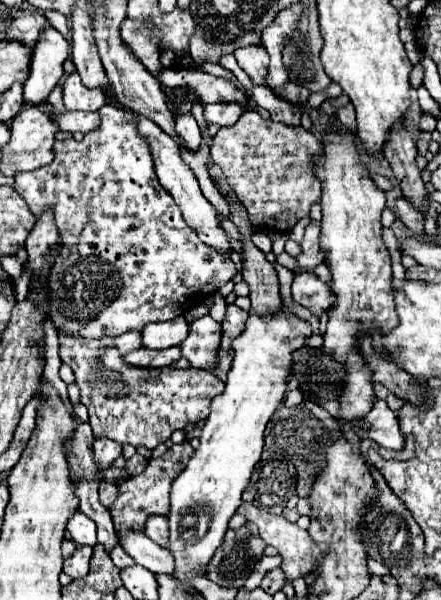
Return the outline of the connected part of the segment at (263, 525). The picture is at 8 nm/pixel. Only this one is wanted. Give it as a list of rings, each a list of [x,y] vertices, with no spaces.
[[[244,502],[244,504],[238,508],[238,512],[244,514],[248,522],[254,522],[254,524],[258,526],[260,536],[264,538],[266,544],[270,544],[270,546],[274,546],[274,548],[278,550],[278,554],[282,556],[282,570],[284,570],[288,582],[292,582],[292,580],[296,580],[296,578],[300,578],[300,576],[306,576],[306,574],[312,570],[314,560],[320,558],[320,550],[316,548],[314,540],[310,540],[310,536],[308,536],[306,530],[302,530],[302,528],[298,528],[296,524],[288,522],[284,516],[270,514],[268,510],[262,512],[260,508],[256,508],[254,504],[248,504],[248,502]]]

